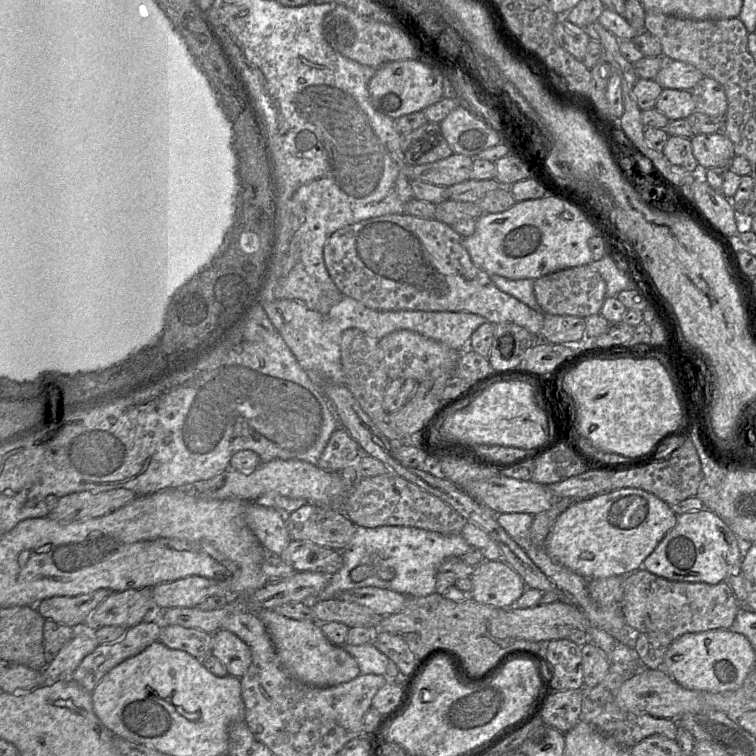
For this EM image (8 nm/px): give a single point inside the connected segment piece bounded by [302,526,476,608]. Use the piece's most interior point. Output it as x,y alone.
415,554

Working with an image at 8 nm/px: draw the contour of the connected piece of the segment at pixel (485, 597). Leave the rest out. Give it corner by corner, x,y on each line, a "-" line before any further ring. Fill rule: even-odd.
503,560
482,561
470,578
470,597
500,609
513,607
527,588
521,576

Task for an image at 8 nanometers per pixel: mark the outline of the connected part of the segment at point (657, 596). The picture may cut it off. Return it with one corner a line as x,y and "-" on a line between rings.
638,569
624,577
622,615
627,625
639,633
668,632
672,640
686,633
730,629
738,612
737,600
728,582
711,585
703,582
680,582

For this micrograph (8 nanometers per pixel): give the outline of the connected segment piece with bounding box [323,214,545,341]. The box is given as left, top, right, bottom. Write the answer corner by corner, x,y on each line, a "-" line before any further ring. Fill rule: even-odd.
392,214
369,218
335,231
324,245
323,256
328,273
338,289
373,310
470,312
492,324
515,323
537,337
538,341
545,313
533,310
498,289
490,276
474,264
462,241
463,238
451,226
437,219

